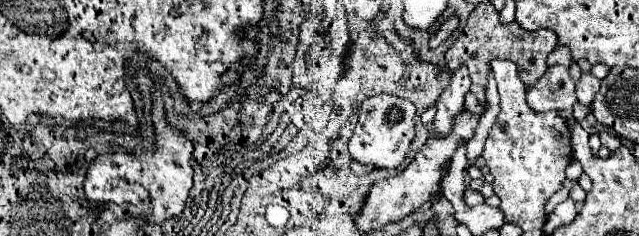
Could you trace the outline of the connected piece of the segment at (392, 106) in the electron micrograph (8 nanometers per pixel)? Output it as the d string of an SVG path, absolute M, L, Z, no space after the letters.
M381 93L375 97L367 97L361 103L359 123L355 125L353 137L349 139L349 151L351 157L359 163L395 169L407 157L413 137L415 137L415 105L409 99Z

